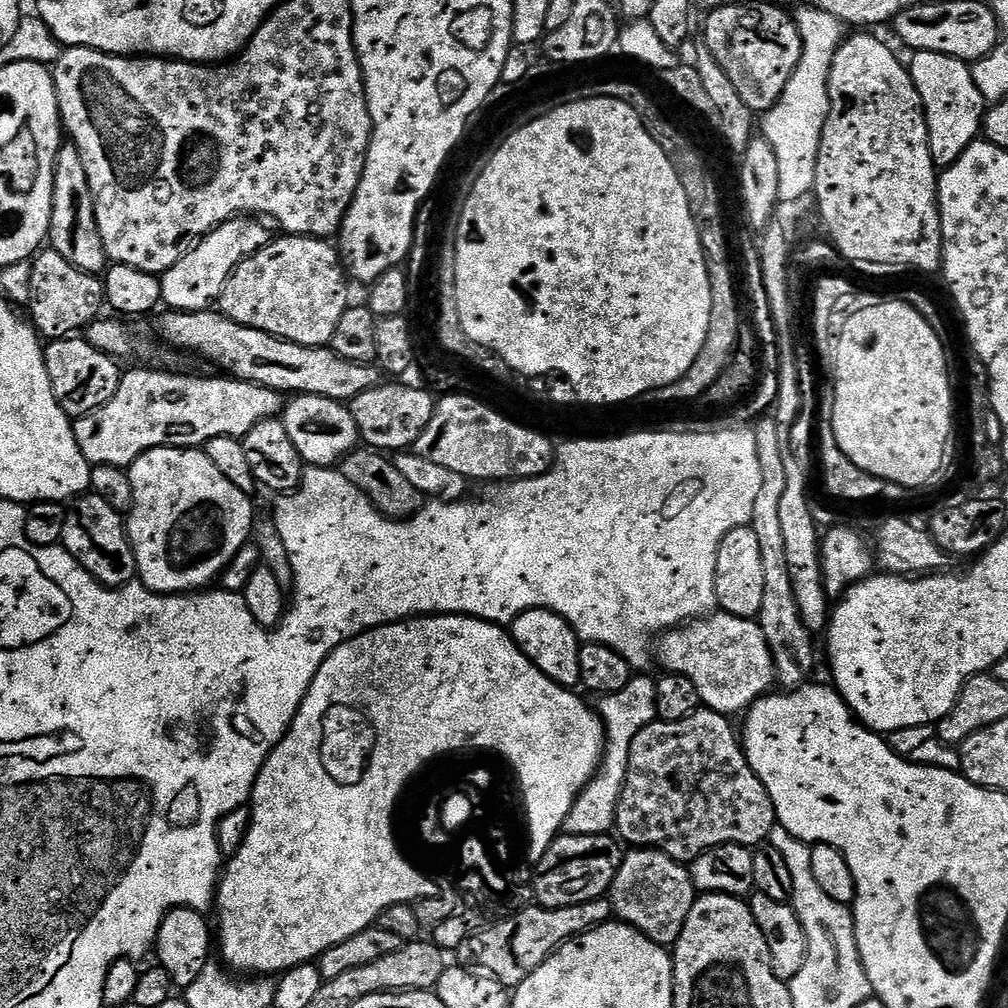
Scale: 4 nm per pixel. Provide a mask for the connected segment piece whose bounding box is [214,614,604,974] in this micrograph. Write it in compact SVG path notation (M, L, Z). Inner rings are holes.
M429 614L426 616L418 616L407 620L397 620L395 624L384 624L381 628L372 628L369 632L364 632L360 636L355 636L352 640L347 640L342 646L338 646L328 655L322 662L322 666L318 670L318 674L314 674L314 682L310 682L308 693L305 694L300 709L296 712L296 717L292 719L291 726L288 727L286 733L278 743L276 749L266 758L266 762L262 766L262 770L258 774L258 778L252 787L252 795L250 797L251 809L251 827L242 842L241 848L237 853L223 865L222 875L216 890L216 899L214 901L215 911L220 911L220 932L218 928L218 952L224 955L223 963L229 969L235 970L240 974L283 974L289 968L298 966L299 964L310 964L319 961L320 956L326 950L330 950L334 946L338 946L342 942L346 942L346 938L354 938L354 934L358 934L362 930L373 927L379 921L382 913L390 906L395 904L412 904L415 901L423 900L425 896L434 896L433 885L428 884L427 878L416 876L416 872L412 872L412 868L408 868L408 864L404 860L400 860L400 856L396 856L396 848L392 844L392 840L388 840L388 808L392 808L394 798L396 796L396 788L402 786L404 776L408 776L408 772L412 772L412 768L416 768L416 764L420 764L420 760L424 760L424 756L433 756L436 752L444 752L444 748L456 748L458 746L466 746L466 741L470 738L476 739L477 746L490 746L491 748L500 748L500 752L508 752L508 756L512 756L512 764L516 764L516 769L520 771L520 780L524 780L524 792L528 795L528 812L532 812L532 862L541 860L546 854L546 850L551 846L553 840L561 835L564 823L566 822L566 814L570 814L570 810L580 791L592 780L596 775L604 754L604 723L600 721L597 709L592 708L584 700L576 697L577 693L571 688L563 688L562 685L556 684L546 674L542 674L542 670L535 668L533 664L527 660L515 640L512 639L507 627L491 624L489 620L479 620L477 616L442 616L439 614Z

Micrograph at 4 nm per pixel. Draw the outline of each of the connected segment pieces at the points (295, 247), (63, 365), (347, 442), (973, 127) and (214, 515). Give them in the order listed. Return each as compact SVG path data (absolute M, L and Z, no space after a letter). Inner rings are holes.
M287 234L281 237L281 240L273 239L262 250L258 250L258 254L246 258L234 269L220 295L219 311L242 326L250 326L254 330L274 334L295 344L315 348L331 345L334 330L338 330L338 322L342 314L350 307L350 300L348 300L350 280L346 275L339 251L333 245L331 248L328 245L331 243L324 238Z
M84 338L51 341L45 347L44 361L56 401L70 418L79 418L98 410L103 404L110 402L110 398L114 398L120 385L122 368L116 365L119 363Z
M293 395L282 409L282 419L286 434L290 434L290 442L294 442L294 450L298 450L308 466L327 468L339 465L360 440L360 431L356 428L351 407L326 396Z
M916 52L913 57L910 71L924 103L930 154L935 164L947 166L981 135L986 101L974 82L971 67L965 61L937 52Z
M151 448L149 452L143 452L137 460L127 469L130 478L130 486L134 490L132 506L126 516L126 527L128 530L128 541L132 544L134 558L136 559L136 575L139 583L152 592L162 592L165 594L179 594L182 592L199 592L207 589L212 579L219 577L227 568L228 563L242 550L242 546L249 543L254 532L254 515L252 516L252 499L249 493L238 490L214 462L200 448Z

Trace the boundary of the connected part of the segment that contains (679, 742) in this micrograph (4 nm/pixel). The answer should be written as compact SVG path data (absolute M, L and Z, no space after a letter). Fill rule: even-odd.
M704 706L695 712L691 712L689 716L681 720L662 720L657 718L637 734L634 738L634 746L630 746L628 781L624 784L624 789L618 802L618 810L616 811L615 831L625 845L640 848L657 848L660 852L665 852L670 858L681 862L691 862L714 846L722 846L723 844L759 846L771 837L773 828L777 827L778 824L774 802L770 802L770 794L766 790L766 786L762 786L758 774L754 774L754 770L744 753L741 737L738 735L737 729L736 732L732 729L731 722L733 721L727 715L714 712Z

